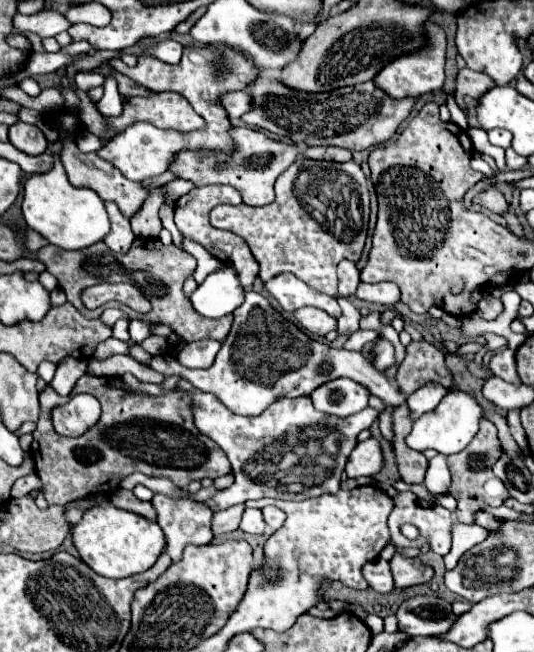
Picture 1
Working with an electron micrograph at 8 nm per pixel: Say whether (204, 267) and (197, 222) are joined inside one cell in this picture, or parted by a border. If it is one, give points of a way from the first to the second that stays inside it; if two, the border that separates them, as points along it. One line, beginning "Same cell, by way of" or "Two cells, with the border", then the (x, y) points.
Two cells, with the border (182, 236), (200, 243), (222, 264)

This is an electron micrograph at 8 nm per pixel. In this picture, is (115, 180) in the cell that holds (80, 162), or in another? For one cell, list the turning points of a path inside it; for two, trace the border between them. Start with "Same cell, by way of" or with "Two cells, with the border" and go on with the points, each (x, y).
Same cell, by way of (114, 182)

